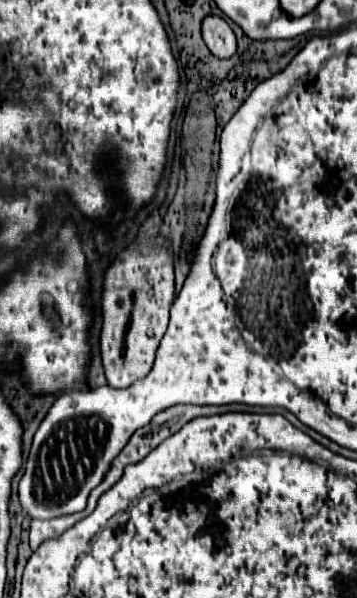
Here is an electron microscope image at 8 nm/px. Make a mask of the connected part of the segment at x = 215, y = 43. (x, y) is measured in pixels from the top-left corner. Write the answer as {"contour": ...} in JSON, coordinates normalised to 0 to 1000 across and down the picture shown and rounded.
{"contour":[[[574,27],[563,37],[563,54],[580,80],[608,94],[608,97],[641,97],[664,84],[664,67],[641,40],[619,27]]]}

